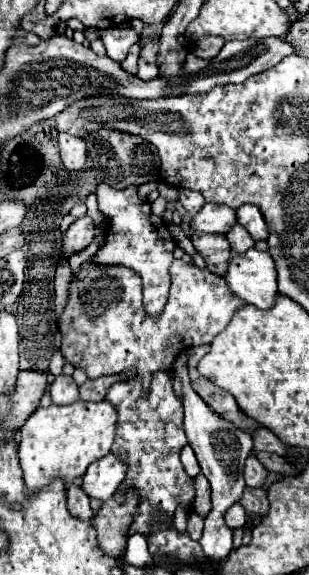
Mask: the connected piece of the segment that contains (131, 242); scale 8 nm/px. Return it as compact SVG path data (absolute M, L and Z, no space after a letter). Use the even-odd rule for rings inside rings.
M100 183L96 189L98 195L98 207L104 213L104 217L110 221L110 227L106 231L106 243L98 253L90 259L92 263L108 263L108 265L124 265L132 271L140 273L142 285L144 285L144 309L148 315L156 317L168 303L168 289L170 289L170 275L168 267L174 261L172 251L176 249L174 239L170 233L160 233L158 223L152 217L150 203L142 201L138 195L138 187L126 187L126 189L114 189L106 183Z

